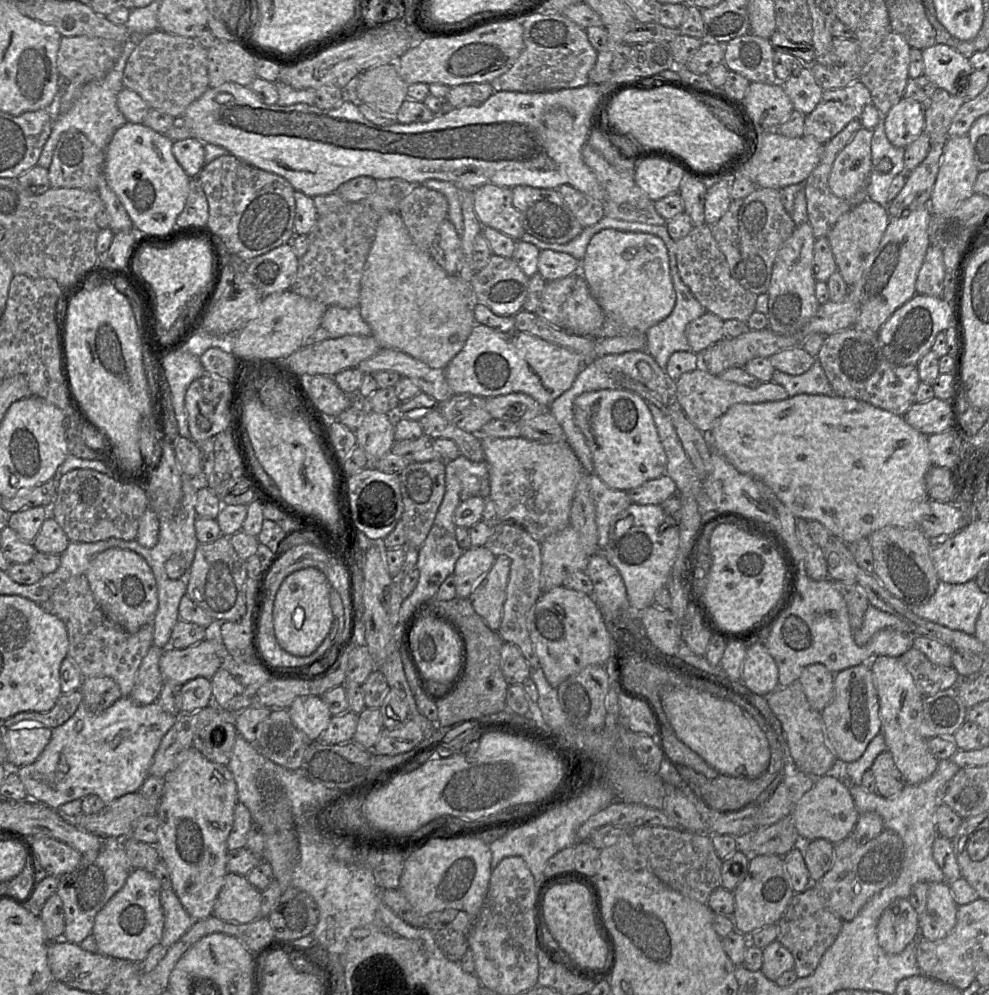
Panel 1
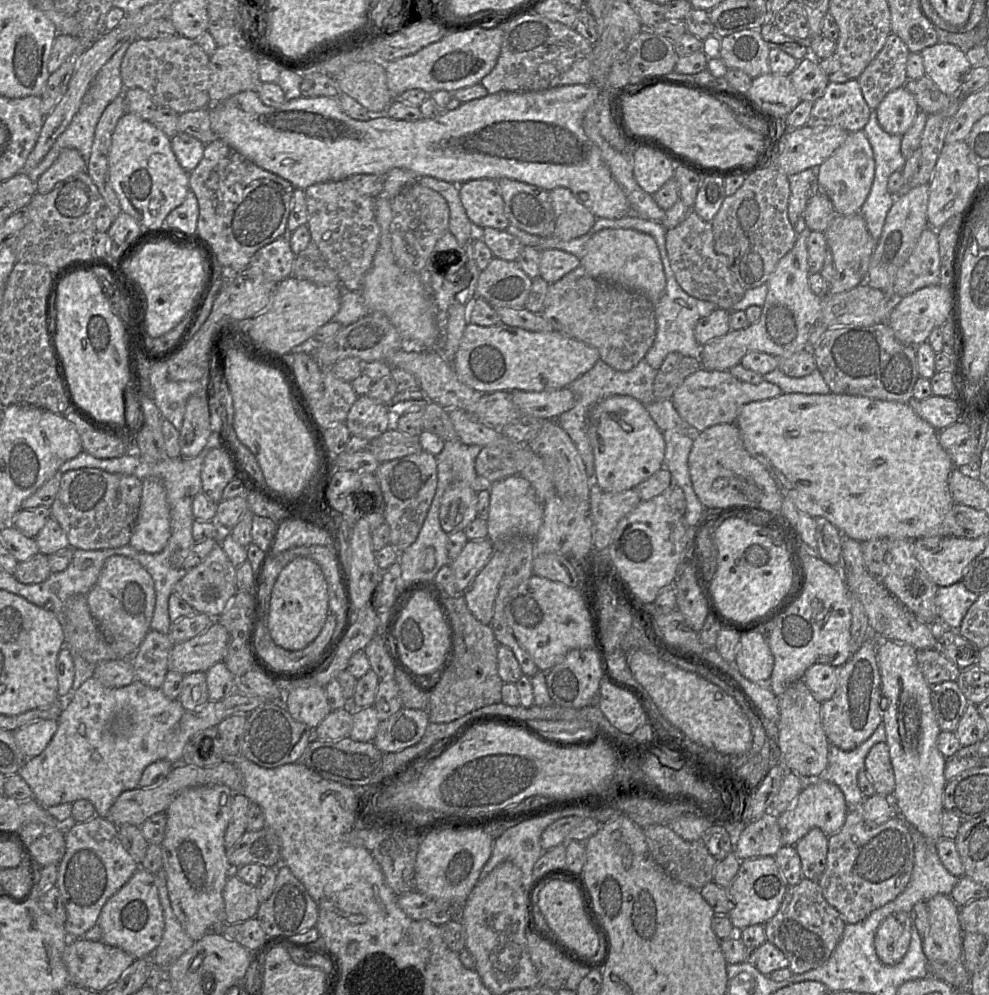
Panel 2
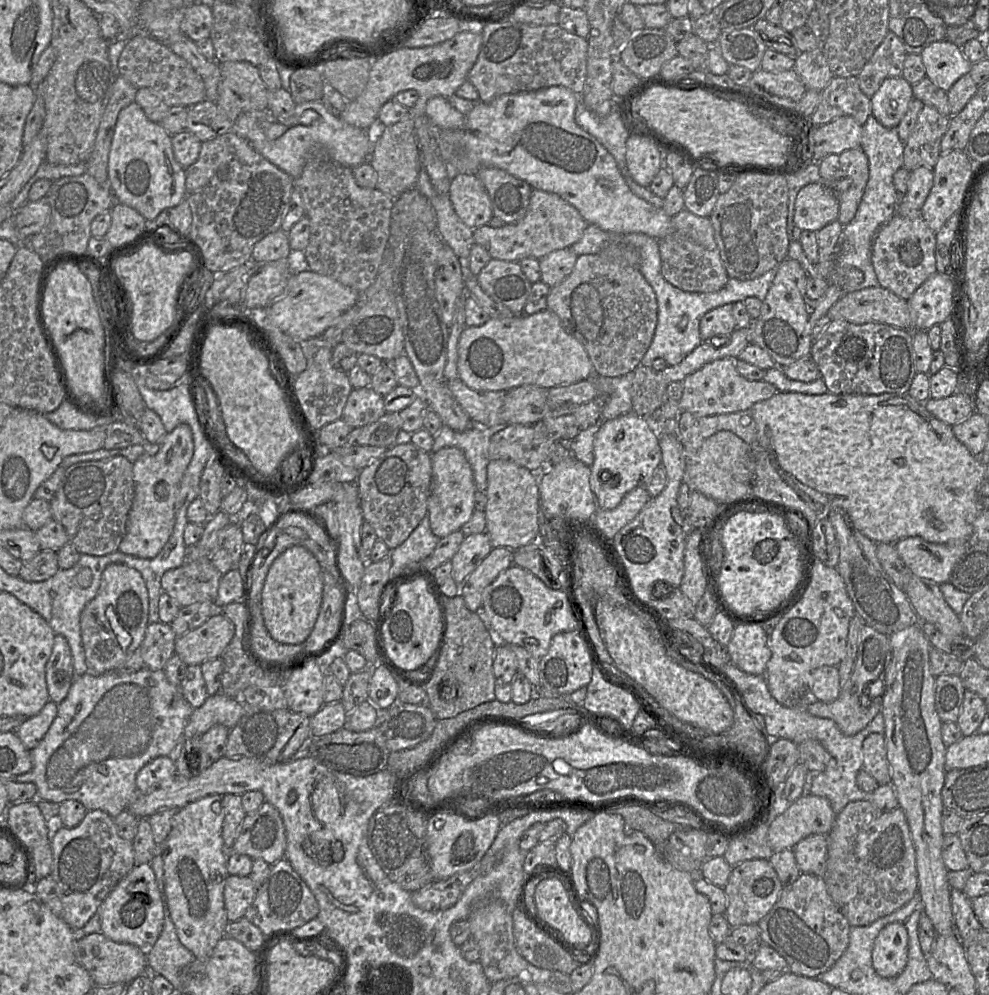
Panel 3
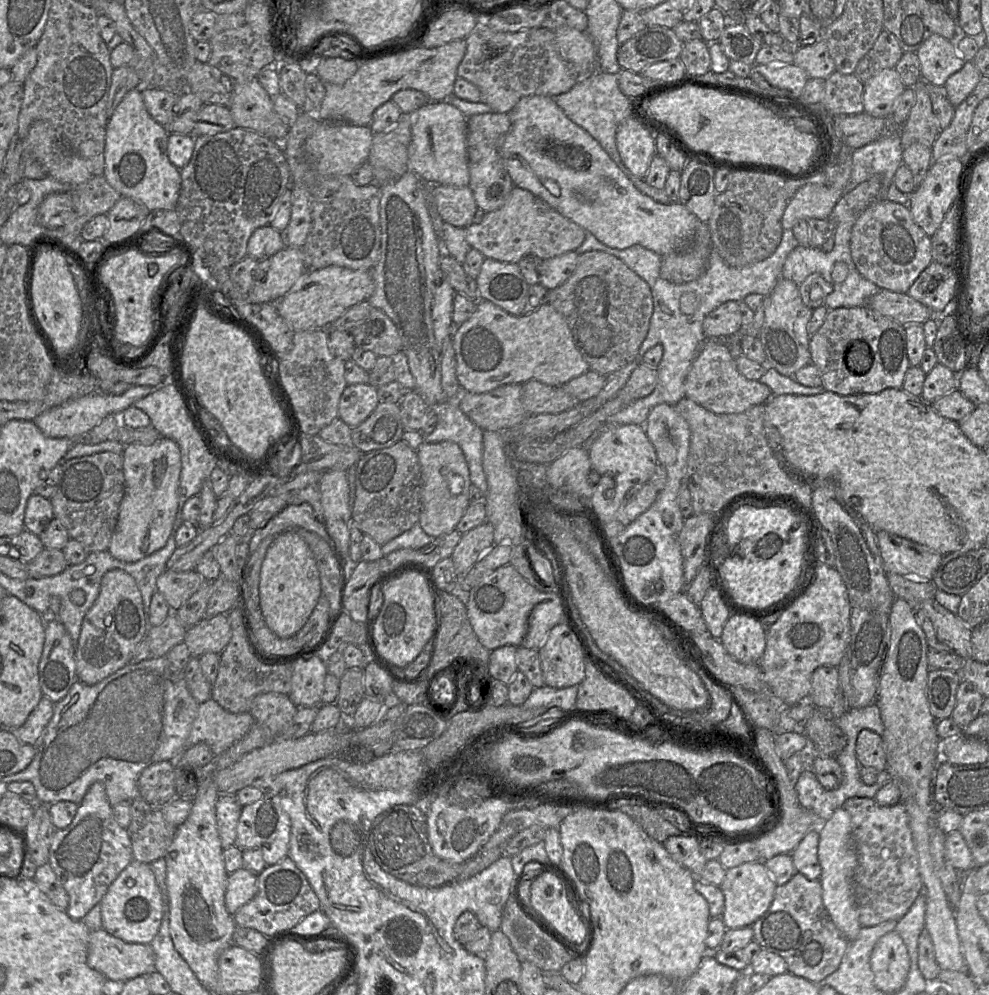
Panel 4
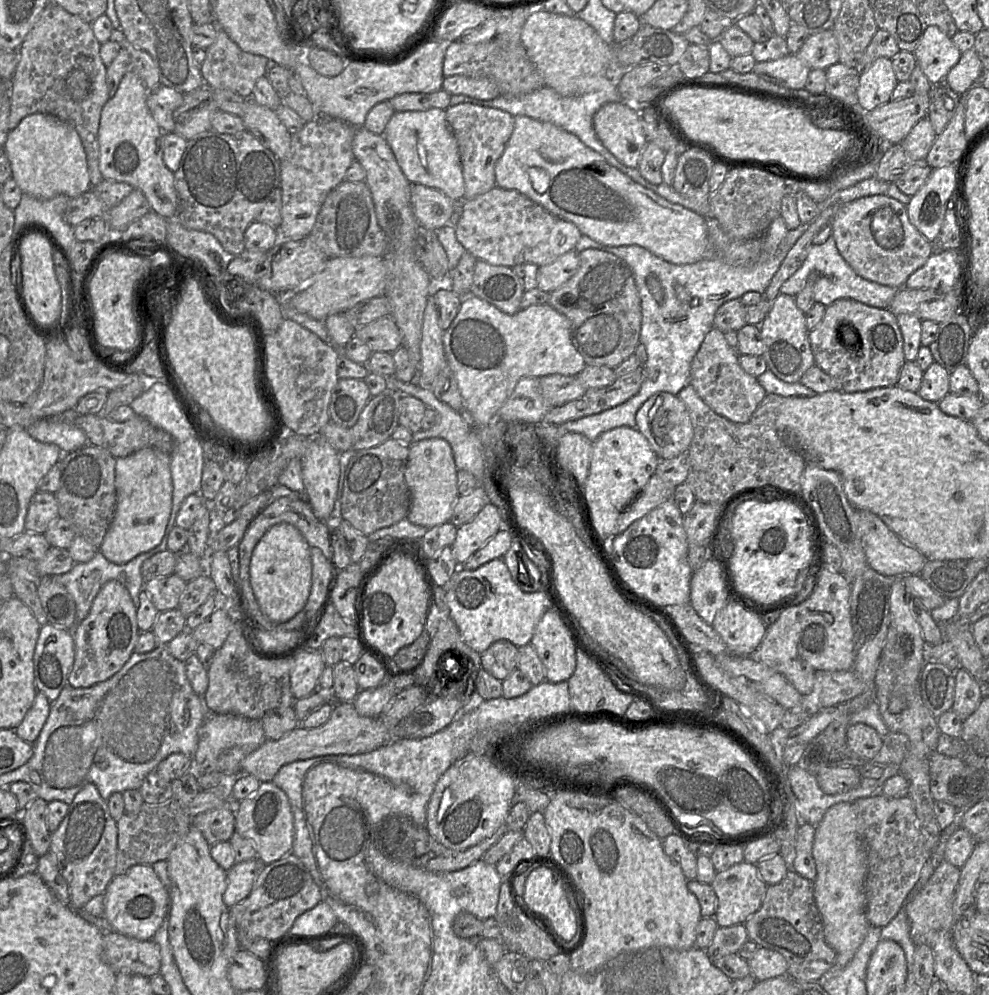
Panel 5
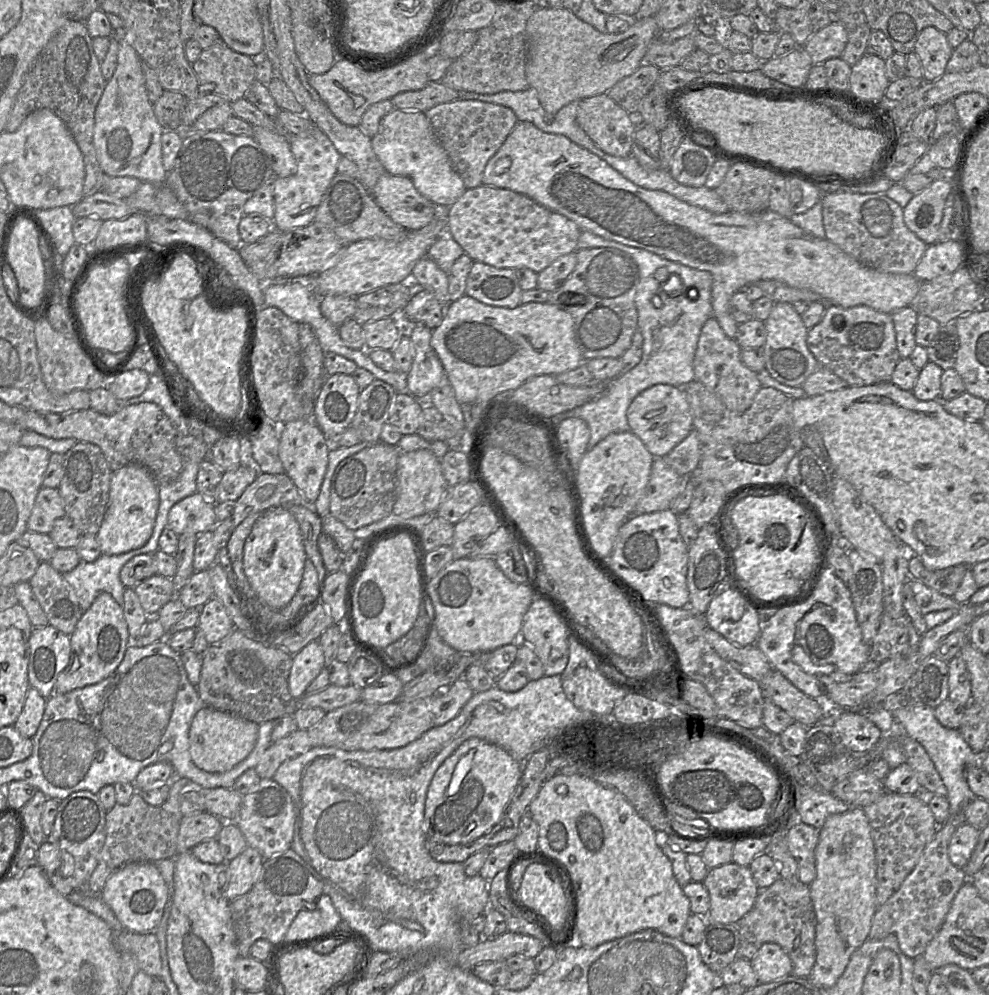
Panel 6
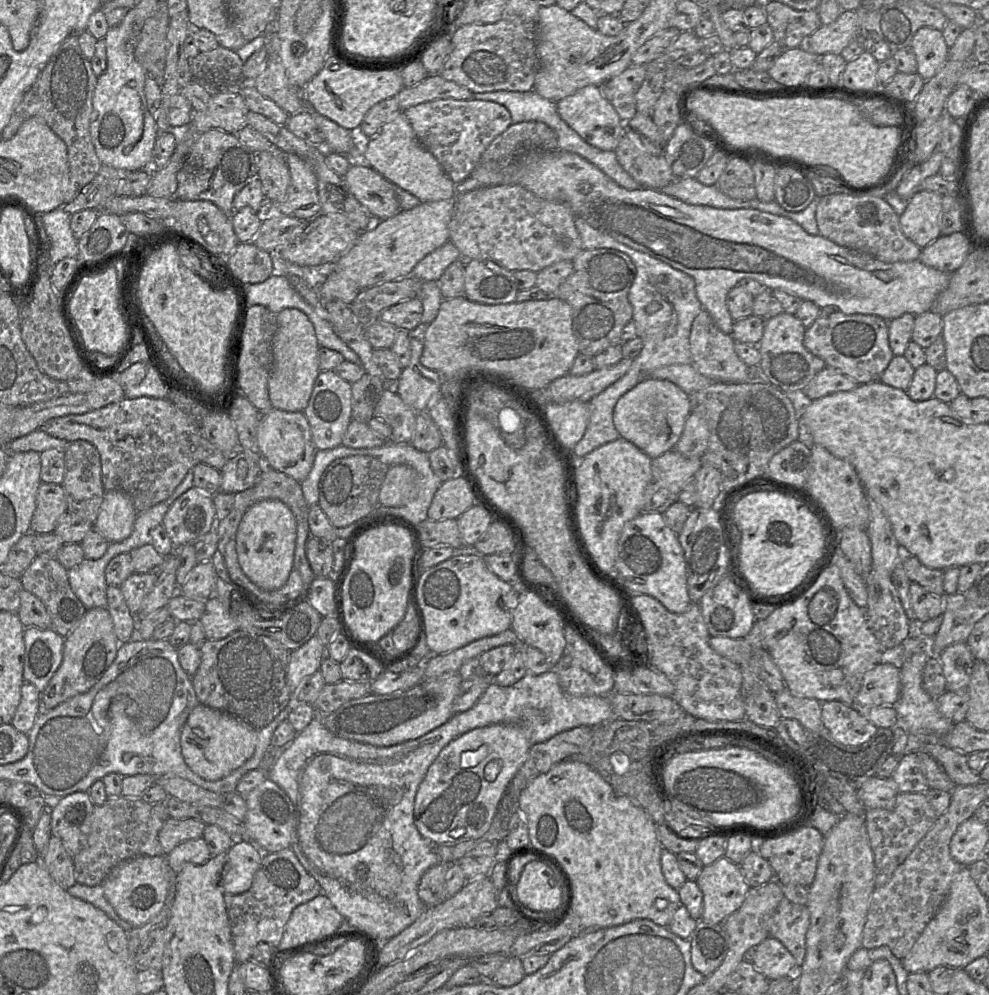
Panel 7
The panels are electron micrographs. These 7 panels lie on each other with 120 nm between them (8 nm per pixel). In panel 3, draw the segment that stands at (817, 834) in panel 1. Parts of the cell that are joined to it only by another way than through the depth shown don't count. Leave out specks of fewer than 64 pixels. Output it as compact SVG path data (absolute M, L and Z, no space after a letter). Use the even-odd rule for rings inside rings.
M802 795L770 822L767 834L769 845L773 851L793 849L799 841L811 834L828 835L834 825L836 816L826 798Z

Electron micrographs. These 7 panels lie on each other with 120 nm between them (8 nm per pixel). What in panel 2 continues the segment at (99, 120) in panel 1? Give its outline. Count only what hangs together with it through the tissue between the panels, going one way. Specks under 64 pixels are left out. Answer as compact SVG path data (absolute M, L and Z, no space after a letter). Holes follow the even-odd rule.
M126 41L122 44L121 47L101 67L88 91L82 98L79 110L74 115L71 123L57 138L43 160L28 172L28 176L32 182L37 183L39 177L54 163L61 151L66 148L76 149L83 159L88 161L92 150L95 129L102 113L117 96L124 93L125 87L121 79L121 63L130 43L131 41Z

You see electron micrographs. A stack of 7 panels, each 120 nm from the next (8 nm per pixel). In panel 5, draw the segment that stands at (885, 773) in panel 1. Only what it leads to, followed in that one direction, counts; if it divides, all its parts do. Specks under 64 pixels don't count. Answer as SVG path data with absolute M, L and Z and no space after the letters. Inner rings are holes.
M862 723L849 725L846 730L849 749L861 760L870 761L880 751L883 737L877 731Z

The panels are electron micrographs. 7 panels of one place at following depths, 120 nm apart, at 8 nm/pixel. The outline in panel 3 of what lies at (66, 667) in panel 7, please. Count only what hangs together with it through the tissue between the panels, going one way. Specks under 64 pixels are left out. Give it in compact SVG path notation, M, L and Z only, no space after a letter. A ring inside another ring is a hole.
M122 563L109 564L102 573L96 596L80 616L87 674L102 675L121 667L141 646L149 615L149 595L141 573Z

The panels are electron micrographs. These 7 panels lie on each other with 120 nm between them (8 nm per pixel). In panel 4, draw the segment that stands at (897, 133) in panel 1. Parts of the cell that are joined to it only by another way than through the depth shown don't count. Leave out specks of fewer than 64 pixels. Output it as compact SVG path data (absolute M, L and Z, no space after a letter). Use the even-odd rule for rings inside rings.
M894 68L881 70L864 83L864 112L877 118L890 119L894 102L905 88Z

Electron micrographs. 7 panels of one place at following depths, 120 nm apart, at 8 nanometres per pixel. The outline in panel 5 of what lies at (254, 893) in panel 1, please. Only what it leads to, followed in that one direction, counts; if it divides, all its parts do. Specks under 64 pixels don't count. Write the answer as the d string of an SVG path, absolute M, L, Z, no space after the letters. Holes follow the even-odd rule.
M258 857L235 863L226 872L226 889L223 894L224 904L230 908L245 899L261 873L264 863Z

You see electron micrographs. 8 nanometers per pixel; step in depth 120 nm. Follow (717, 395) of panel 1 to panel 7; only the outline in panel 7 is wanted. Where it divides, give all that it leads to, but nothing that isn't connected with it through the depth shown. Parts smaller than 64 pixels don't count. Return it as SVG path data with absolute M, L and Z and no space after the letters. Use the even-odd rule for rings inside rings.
M704 310L695 317L689 338L692 363L696 370L713 382L741 384L758 379L758 369L748 367L735 352L735 340L732 335L723 333L715 325L711 316Z

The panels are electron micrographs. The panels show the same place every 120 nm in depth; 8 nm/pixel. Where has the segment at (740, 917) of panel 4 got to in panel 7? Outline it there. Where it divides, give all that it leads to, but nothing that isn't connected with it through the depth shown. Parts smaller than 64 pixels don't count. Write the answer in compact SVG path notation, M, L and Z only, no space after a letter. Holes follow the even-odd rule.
M726 857L704 866L695 881L703 893L701 920L710 924L722 923L739 909L751 888L740 866Z

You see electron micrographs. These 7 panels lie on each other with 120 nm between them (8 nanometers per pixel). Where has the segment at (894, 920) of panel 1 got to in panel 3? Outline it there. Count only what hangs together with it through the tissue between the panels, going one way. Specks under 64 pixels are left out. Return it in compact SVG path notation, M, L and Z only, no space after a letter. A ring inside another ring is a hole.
M903 923L886 925L878 933L872 951L872 964L883 978L900 975L908 959L908 933Z

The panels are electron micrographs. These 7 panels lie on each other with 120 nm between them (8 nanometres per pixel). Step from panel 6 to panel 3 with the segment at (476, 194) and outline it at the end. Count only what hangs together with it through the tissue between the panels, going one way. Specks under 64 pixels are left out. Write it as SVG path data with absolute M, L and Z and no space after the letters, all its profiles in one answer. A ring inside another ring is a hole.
M533 189L527 212L520 221L499 228L478 227L473 229L473 238L493 259L519 262L525 258L541 259L553 251L570 248L582 238L588 225L579 211L559 195Z

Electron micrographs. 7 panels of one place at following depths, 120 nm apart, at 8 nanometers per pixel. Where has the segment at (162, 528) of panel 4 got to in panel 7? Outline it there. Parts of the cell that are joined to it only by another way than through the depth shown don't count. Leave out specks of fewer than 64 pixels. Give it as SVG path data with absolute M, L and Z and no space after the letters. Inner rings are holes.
M121 490L105 491L94 530L109 543L121 542L132 533L137 514L127 493Z

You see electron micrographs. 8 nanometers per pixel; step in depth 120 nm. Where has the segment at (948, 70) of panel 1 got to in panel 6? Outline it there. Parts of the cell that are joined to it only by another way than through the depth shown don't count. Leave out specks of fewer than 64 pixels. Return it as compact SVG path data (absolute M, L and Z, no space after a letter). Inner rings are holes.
M935 27L924 28L915 43L914 52L923 68L923 80L934 81L946 72L953 48L946 34Z

